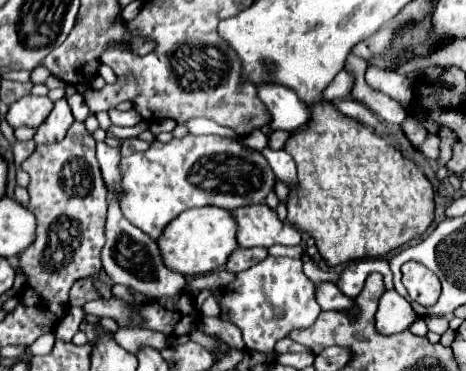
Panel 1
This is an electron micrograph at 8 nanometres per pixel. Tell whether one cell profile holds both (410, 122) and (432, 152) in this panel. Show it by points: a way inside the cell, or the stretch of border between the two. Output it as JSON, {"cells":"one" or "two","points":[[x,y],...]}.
{"cells":"two","points":[[418,149],[420,147],[420,144],[422,144],[422,142],[426,140],[426,136],[428,136],[429,134]]}

